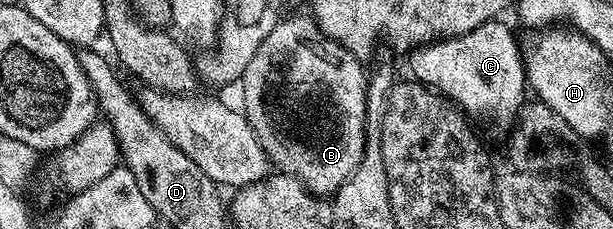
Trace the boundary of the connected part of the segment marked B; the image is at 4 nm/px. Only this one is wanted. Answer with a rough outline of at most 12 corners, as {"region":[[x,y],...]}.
{"region":[[283,17],[240,79],[271,163],[333,196],[366,151],[363,63]]}

